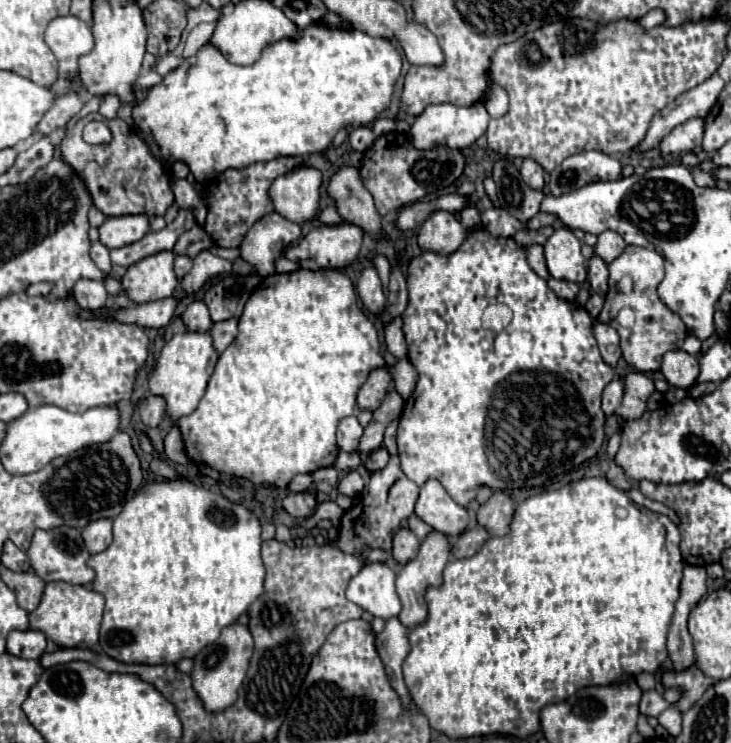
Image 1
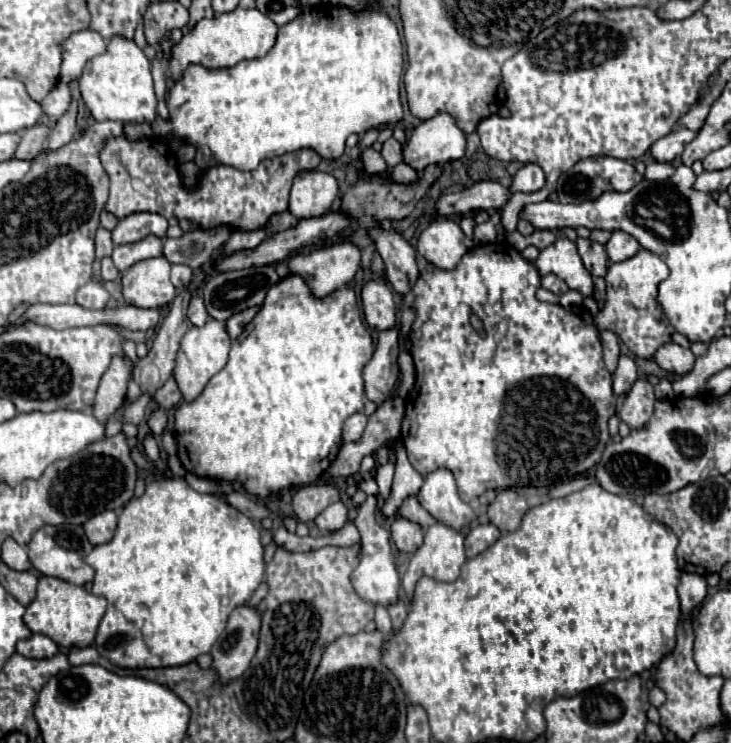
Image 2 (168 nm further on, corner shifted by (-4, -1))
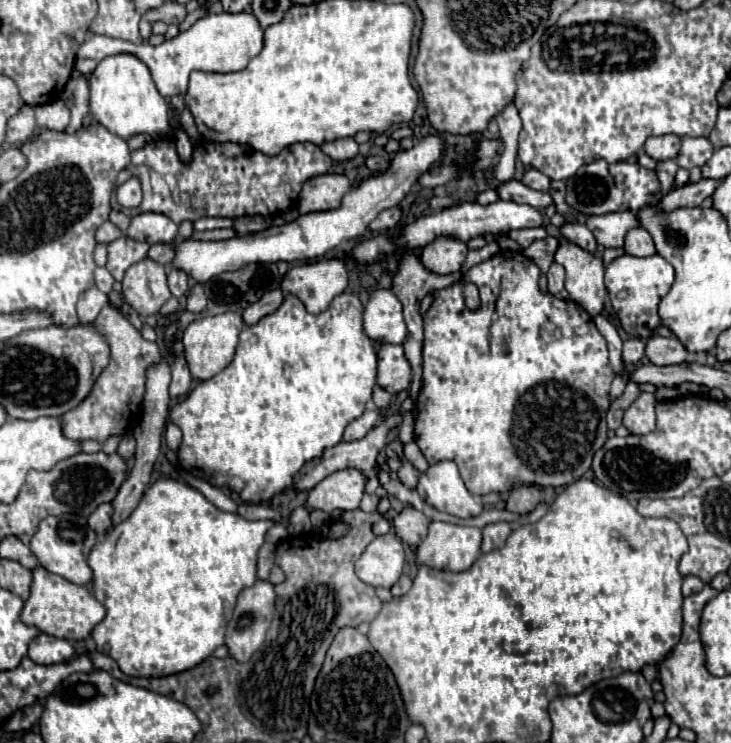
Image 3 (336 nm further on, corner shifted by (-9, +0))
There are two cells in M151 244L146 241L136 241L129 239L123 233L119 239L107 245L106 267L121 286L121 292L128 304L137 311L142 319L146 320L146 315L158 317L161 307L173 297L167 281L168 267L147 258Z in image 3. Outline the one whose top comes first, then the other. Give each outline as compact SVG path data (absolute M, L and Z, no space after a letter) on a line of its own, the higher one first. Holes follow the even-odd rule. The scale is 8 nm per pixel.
M123 233L119 239L112 241L107 245L107 261L106 267L115 279L115 282L122 282L126 271L148 256L151 244L146 241L136 241L129 239Z
M145 258L134 263L120 283L123 297L144 320L146 315L158 317L161 307L173 297L168 286L167 270L167 266Z

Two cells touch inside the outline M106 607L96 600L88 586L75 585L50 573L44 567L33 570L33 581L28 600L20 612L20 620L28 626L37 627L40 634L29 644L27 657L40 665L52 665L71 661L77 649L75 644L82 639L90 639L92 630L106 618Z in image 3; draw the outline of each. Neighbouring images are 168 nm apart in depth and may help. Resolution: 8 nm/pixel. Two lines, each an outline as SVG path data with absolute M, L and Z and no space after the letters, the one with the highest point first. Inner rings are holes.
M38 566L33 570L30 595L20 612L20 620L28 626L37 627L41 633L78 644L77 641L90 639L92 630L106 618L106 613L106 607L96 600L90 587L75 585Z
M47 633L37 635L29 644L27 657L40 665L52 665L71 661L77 649L75 643L65 639L59 639Z

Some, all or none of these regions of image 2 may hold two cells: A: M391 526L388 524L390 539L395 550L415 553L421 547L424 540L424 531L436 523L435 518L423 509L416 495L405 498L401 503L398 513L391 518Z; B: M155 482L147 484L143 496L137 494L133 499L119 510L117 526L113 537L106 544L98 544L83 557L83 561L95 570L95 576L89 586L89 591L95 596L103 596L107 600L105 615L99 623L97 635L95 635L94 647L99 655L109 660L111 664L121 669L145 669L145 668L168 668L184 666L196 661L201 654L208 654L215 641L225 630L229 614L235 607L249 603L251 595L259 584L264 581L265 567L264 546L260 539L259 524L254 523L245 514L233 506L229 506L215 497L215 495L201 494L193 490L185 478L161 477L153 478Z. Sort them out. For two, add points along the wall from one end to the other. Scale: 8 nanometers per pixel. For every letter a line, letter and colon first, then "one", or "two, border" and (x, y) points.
A: two, border (397, 514), (415, 521), (424, 530)
B: one

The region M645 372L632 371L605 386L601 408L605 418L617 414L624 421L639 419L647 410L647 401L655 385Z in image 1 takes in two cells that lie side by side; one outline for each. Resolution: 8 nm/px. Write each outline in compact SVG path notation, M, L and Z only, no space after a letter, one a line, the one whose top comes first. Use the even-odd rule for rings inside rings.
M632 371L622 378L624 382L624 394L620 407L616 414L624 421L639 419L647 410L647 401L654 393L655 385L652 378L647 377L645 372Z
M618 377L615 381L611 381L605 386L605 390L602 393L601 408L605 415L605 418L616 414L616 409L620 407L624 394L624 382L622 378Z

